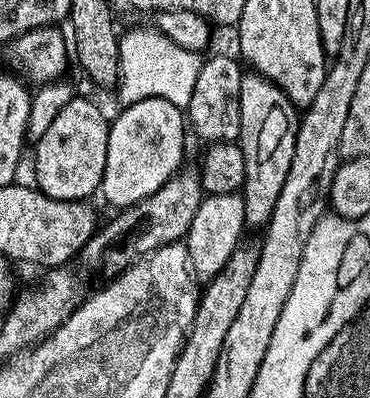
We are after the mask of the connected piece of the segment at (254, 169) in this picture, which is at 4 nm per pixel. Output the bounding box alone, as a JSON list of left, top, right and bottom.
[238,73,300,229]

